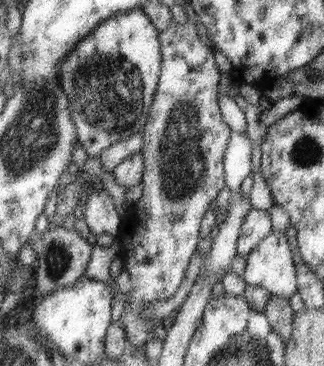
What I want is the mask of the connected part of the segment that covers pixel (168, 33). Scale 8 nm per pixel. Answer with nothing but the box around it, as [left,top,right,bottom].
[118,19,233,346]

